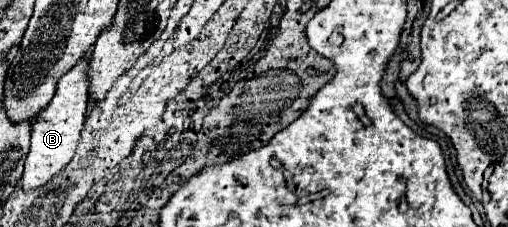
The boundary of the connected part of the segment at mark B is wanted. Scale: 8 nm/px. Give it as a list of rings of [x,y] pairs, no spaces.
[[[85,57],[57,83],[57,91],[51,103],[43,109],[41,117],[33,123],[31,129],[31,149],[25,159],[25,171],[21,179],[21,189],[31,191],[47,185],[65,165],[73,159],[75,149],[79,145],[79,133],[83,129],[85,113],[87,113],[87,89],[85,89]]]

